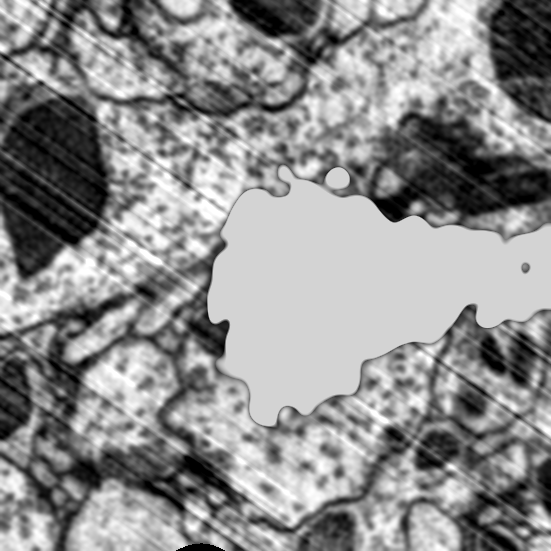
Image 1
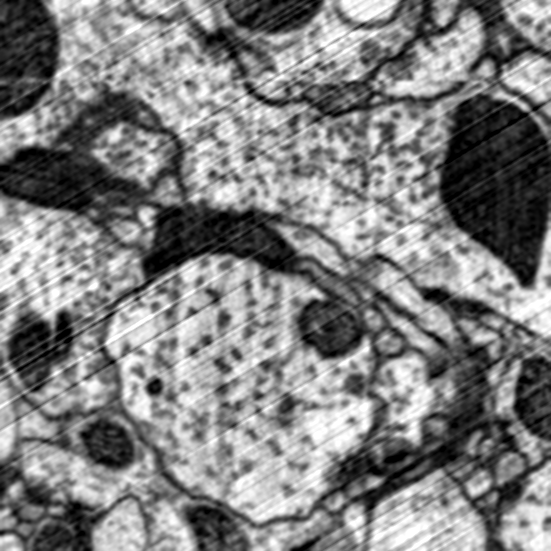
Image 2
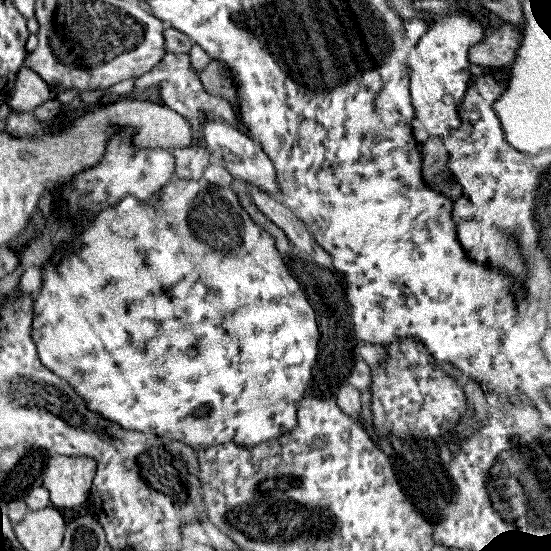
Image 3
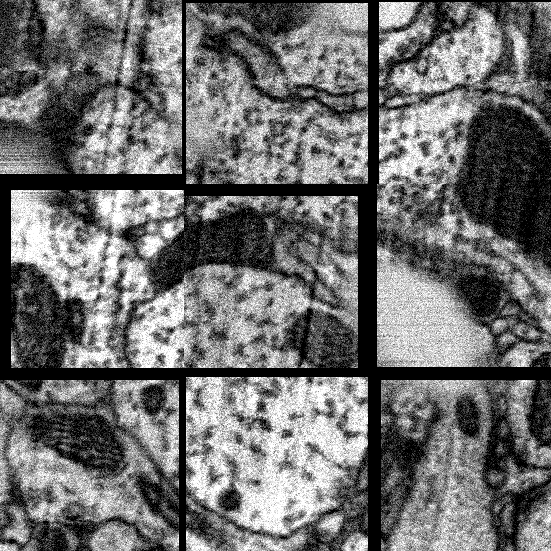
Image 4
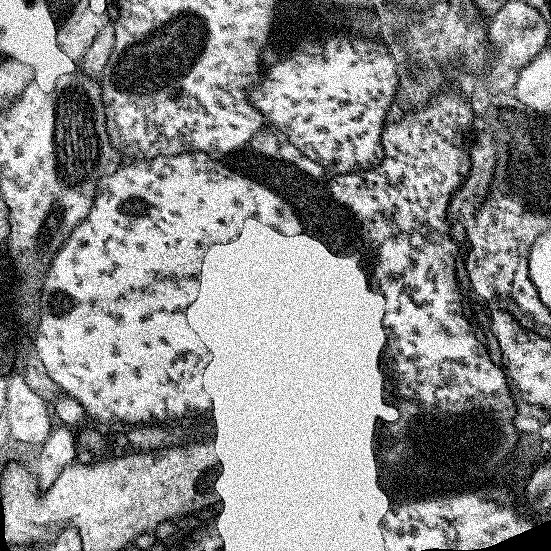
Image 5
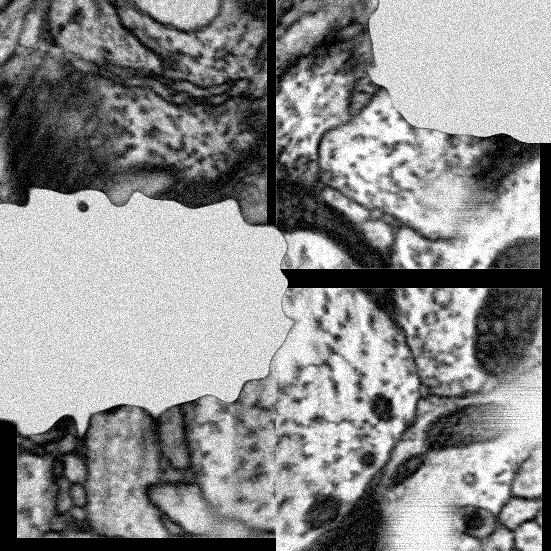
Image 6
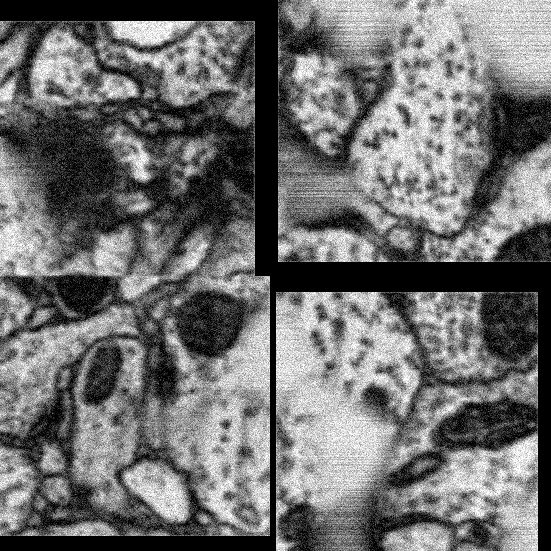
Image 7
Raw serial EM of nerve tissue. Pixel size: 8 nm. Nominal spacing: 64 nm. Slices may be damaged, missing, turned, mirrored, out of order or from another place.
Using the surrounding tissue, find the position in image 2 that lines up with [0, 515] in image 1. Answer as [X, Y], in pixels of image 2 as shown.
[550, 515]

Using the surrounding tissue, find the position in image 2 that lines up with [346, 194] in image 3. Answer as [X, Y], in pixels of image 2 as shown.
[341, 176]

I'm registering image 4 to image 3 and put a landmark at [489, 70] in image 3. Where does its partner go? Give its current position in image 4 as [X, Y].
[440, 13]

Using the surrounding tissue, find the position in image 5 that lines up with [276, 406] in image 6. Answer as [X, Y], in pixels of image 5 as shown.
[179, 311]

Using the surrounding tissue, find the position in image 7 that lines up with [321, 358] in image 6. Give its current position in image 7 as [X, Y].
[321, 345]

